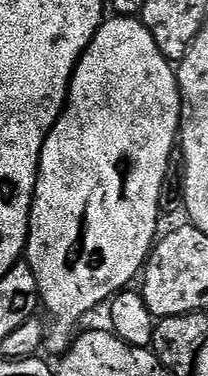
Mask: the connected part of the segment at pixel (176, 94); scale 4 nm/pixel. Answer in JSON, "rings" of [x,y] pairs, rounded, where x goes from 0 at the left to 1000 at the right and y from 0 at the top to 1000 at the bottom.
{"rings":[[[538,45],[481,64],[462,80],[462,96],[442,114],[409,130],[404,149],[365,170],[365,189],[346,199],[346,215],[327,223],[327,261],[308,290],[288,301],[288,319],[255,332],[212,394],[192,410],[192,463],[173,492],[173,527],[154,545],[149,612],[135,620],[130,654],[173,657],[154,668],[149,707],[168,713],[173,755],[192,771],[207,814],[231,814],[231,827],[255,838],[250,872],[231,870],[207,931],[231,931],[264,949],[303,947],[346,926],[356,894],[370,888],[365,867],[399,838],[423,838],[476,806],[514,809],[524,798],[577,782],[620,761],[635,739],[668,734],[697,718],[731,676],[750,620],[750,569],[769,561],[769,505],[788,497],[788,463],[808,455],[808,431],[827,423],[827,399],[851,399],[856,372],[875,359],[875,255],[865,226],[846,218],[846,191],[832,170],[808,170],[798,149],[769,138],[750,104],[726,80],[673,64],[654,45]]]}

